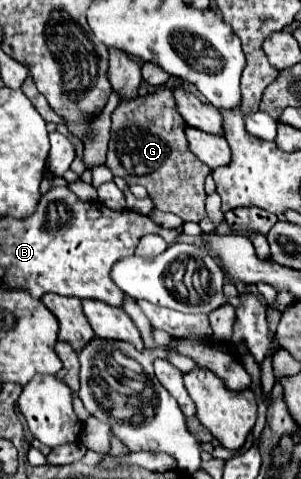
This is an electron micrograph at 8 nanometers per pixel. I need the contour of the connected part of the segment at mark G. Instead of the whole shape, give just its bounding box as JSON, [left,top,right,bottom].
[107,87,211,223]

